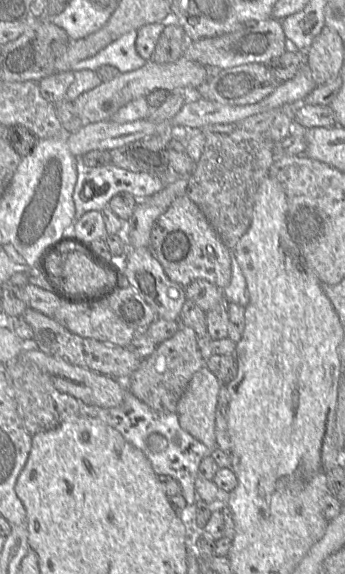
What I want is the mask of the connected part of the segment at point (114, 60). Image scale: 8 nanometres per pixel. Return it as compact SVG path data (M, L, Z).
M132 30L122 35L94 56L74 64L71 71L92 70L96 72L103 65L116 67L120 74L140 69L148 61L143 59L136 50L137 32L138 30Z

